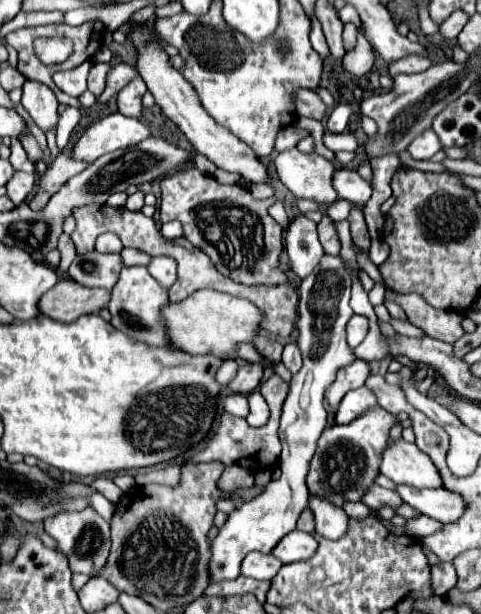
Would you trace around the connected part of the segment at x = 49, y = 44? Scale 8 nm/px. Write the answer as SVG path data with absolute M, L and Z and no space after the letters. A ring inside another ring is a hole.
M39 38L35 40L35 50L41 62L57 64L57 62L63 62L71 54L73 46L69 38Z

